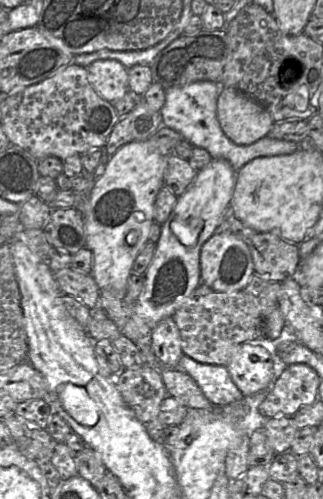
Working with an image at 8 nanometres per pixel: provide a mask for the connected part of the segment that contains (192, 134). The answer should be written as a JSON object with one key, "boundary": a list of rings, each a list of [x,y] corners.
{"boundary":[[[197,81],[185,86],[171,87],[165,90],[165,102],[161,109],[162,126],[180,133],[184,140],[193,146],[206,149],[212,159],[228,162],[234,171],[257,157],[288,155],[296,152],[300,145],[265,136],[250,145],[238,145],[223,132],[217,116],[217,100],[221,86],[211,81]]]}

